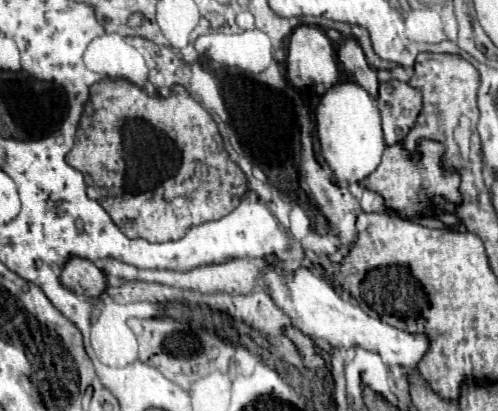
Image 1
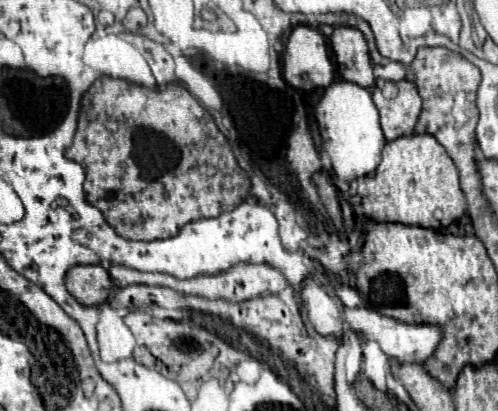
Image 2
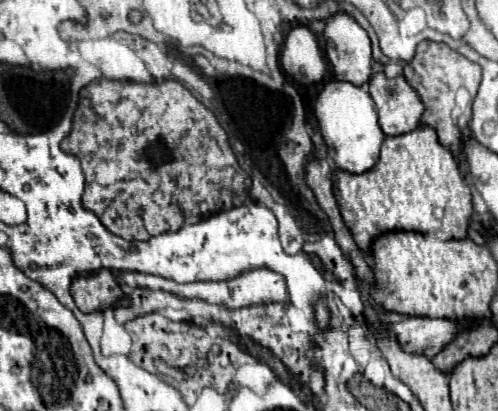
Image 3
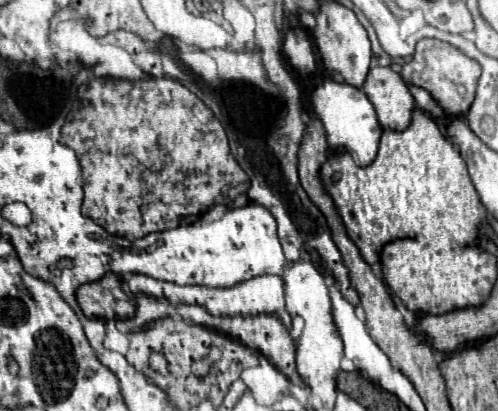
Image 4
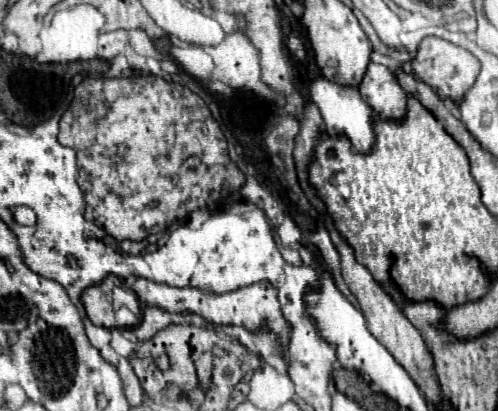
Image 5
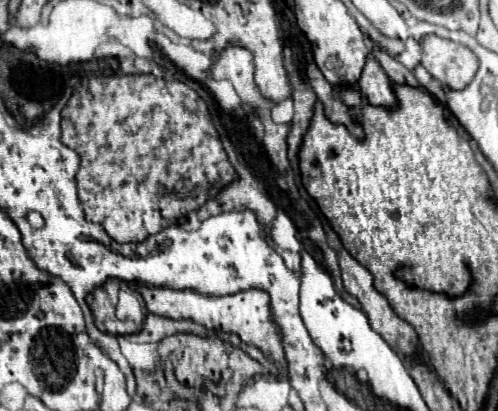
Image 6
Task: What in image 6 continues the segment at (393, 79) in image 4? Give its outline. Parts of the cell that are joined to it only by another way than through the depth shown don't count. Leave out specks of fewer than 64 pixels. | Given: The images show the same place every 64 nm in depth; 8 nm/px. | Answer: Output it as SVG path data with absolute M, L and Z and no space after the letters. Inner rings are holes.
M368 58L366 66L364 66L364 72L358 80L358 88L360 88L360 94L372 106L382 106L388 110L394 110L398 106L398 98L396 98L392 80L384 72L384 68L378 62L374 62L372 58Z

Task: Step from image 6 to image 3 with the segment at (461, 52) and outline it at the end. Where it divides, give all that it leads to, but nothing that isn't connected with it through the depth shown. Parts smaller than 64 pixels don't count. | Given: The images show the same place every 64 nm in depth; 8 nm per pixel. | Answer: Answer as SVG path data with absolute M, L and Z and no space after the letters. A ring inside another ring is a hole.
M426 40L418 44L416 56L404 66L404 78L412 84L412 88L418 92L424 104L424 114L420 124L438 130L440 144L446 146L456 156L462 176L468 178L464 146L466 146L466 136L470 132L470 122L472 122L472 100L478 92L480 78L482 78L480 66L470 62L456 50L448 48L446 44Z

